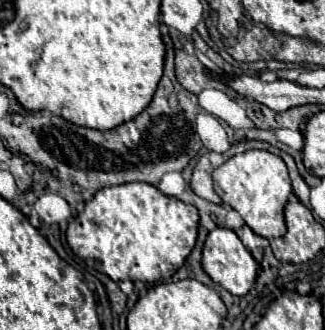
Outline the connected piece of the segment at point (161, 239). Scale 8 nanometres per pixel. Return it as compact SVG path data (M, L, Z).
M132 182L98 190L84 212L70 222L66 240L76 256L114 282L160 282L170 280L192 252L198 238L198 220L194 206L164 196L152 184Z

